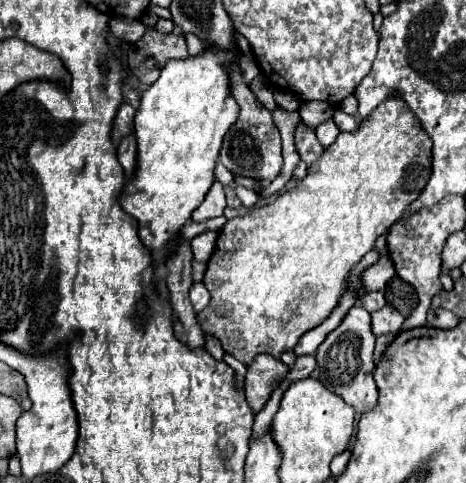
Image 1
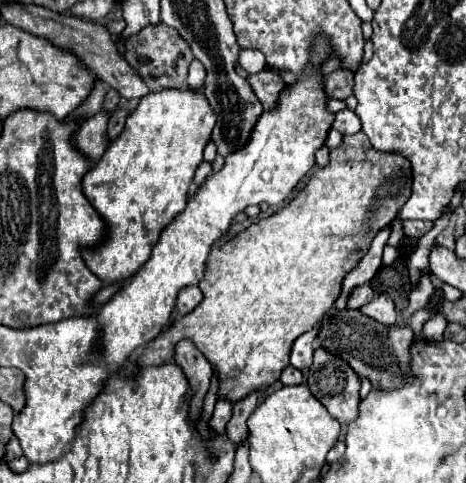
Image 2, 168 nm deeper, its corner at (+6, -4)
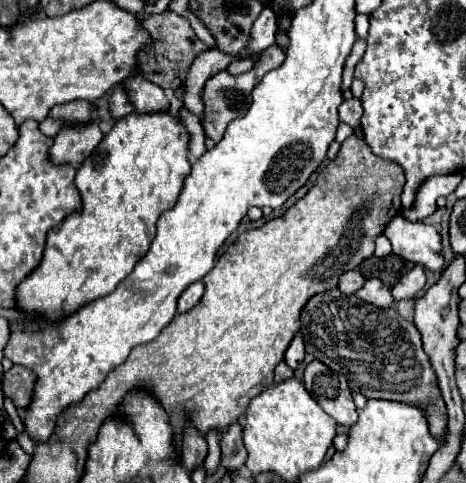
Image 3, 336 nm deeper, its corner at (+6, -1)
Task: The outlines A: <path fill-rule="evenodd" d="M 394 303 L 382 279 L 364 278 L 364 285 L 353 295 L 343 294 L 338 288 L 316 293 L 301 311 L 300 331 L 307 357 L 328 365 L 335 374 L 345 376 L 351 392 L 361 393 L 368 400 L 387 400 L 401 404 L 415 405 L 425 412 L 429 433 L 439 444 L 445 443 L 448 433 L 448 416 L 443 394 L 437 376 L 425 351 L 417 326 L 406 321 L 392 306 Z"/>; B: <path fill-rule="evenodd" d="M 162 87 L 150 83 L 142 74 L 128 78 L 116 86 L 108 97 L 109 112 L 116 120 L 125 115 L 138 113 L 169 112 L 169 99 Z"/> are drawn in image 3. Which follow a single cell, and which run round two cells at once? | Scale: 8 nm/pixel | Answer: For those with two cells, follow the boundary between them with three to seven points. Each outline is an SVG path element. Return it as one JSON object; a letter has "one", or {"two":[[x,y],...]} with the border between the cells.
{"A":{"two":[[354,295],[380,307],[391,306]]},"B":{"two":[[121,85],[134,106],[135,112]]}}

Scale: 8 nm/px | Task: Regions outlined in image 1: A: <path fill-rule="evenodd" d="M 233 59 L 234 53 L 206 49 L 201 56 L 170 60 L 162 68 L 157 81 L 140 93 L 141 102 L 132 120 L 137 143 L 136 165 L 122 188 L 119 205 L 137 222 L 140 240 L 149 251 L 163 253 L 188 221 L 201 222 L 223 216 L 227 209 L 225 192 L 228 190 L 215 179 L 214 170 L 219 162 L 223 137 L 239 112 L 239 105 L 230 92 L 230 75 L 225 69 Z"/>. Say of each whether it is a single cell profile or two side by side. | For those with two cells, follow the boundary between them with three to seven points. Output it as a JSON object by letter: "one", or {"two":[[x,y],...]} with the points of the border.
{"A":{"two":[[215,179],[206,191],[203,199],[191,213],[192,219]]}}

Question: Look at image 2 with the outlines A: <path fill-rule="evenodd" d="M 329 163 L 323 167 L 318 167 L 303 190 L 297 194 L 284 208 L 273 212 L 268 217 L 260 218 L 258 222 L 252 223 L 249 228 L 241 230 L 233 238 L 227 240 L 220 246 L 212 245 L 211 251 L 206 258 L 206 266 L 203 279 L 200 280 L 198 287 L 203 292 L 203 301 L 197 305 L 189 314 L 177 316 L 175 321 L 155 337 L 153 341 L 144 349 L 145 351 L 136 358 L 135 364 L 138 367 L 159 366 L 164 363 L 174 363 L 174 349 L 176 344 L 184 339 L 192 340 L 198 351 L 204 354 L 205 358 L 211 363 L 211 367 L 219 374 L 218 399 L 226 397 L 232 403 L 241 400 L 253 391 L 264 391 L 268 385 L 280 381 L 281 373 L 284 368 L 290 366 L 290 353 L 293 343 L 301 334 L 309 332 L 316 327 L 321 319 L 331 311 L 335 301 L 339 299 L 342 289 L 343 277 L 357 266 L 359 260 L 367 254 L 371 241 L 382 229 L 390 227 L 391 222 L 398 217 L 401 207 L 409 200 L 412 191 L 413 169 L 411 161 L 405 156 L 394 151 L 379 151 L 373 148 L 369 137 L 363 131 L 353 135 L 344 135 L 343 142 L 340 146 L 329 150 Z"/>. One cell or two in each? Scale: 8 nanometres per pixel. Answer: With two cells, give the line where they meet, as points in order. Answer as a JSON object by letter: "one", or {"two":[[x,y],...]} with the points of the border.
{"A":"one"}

